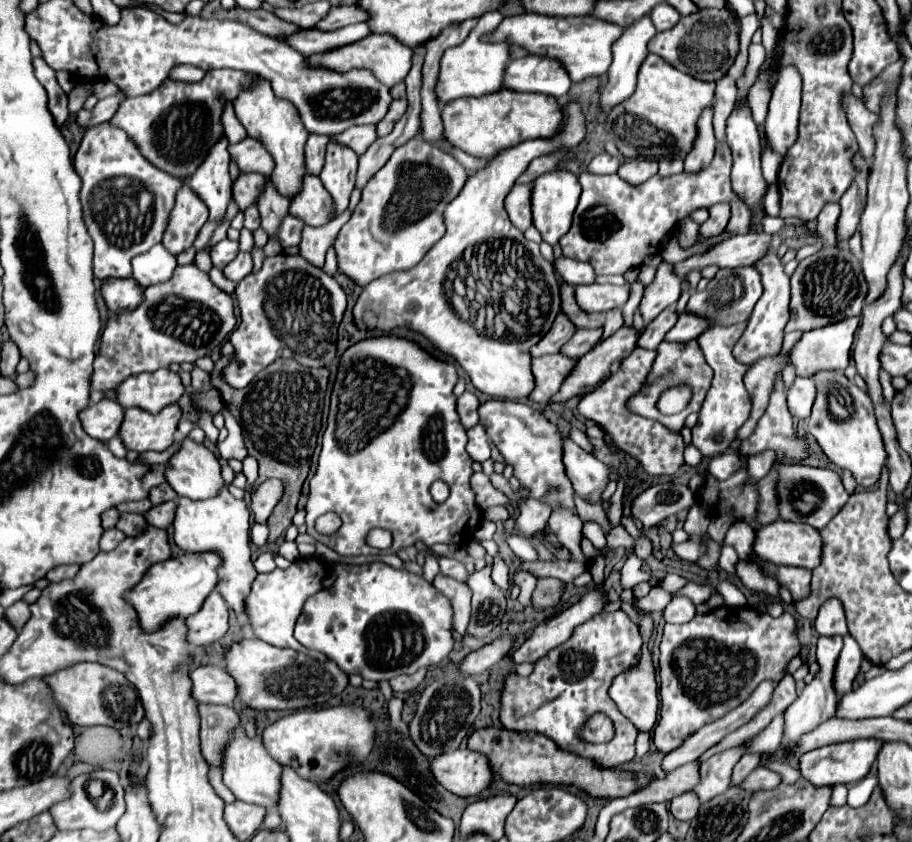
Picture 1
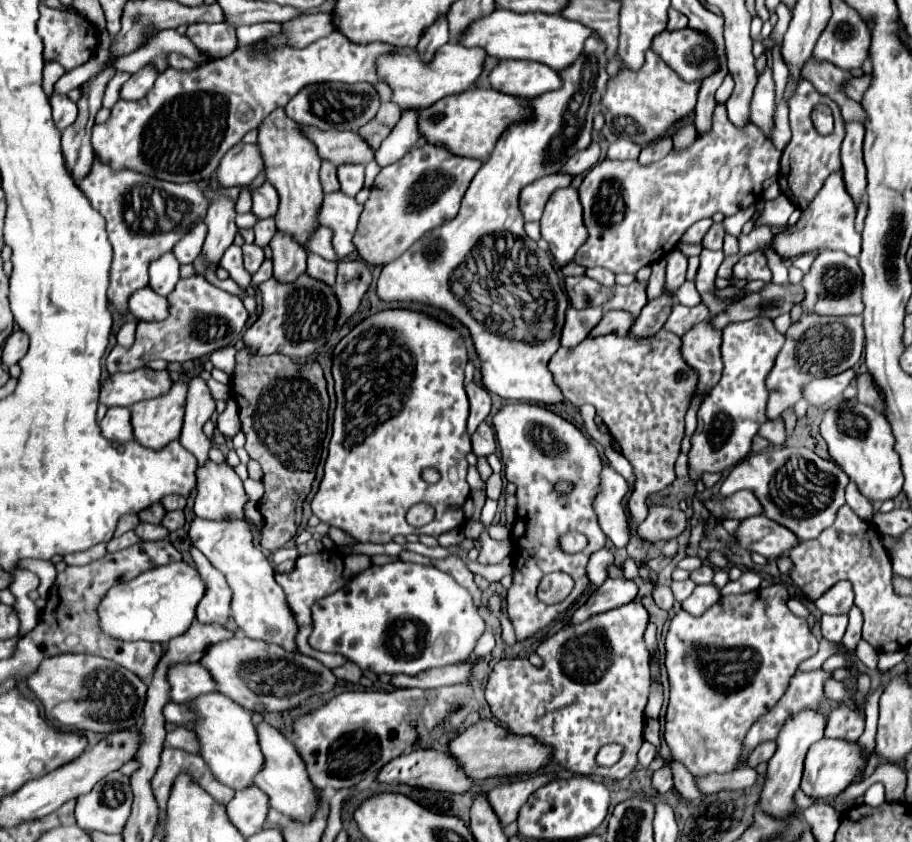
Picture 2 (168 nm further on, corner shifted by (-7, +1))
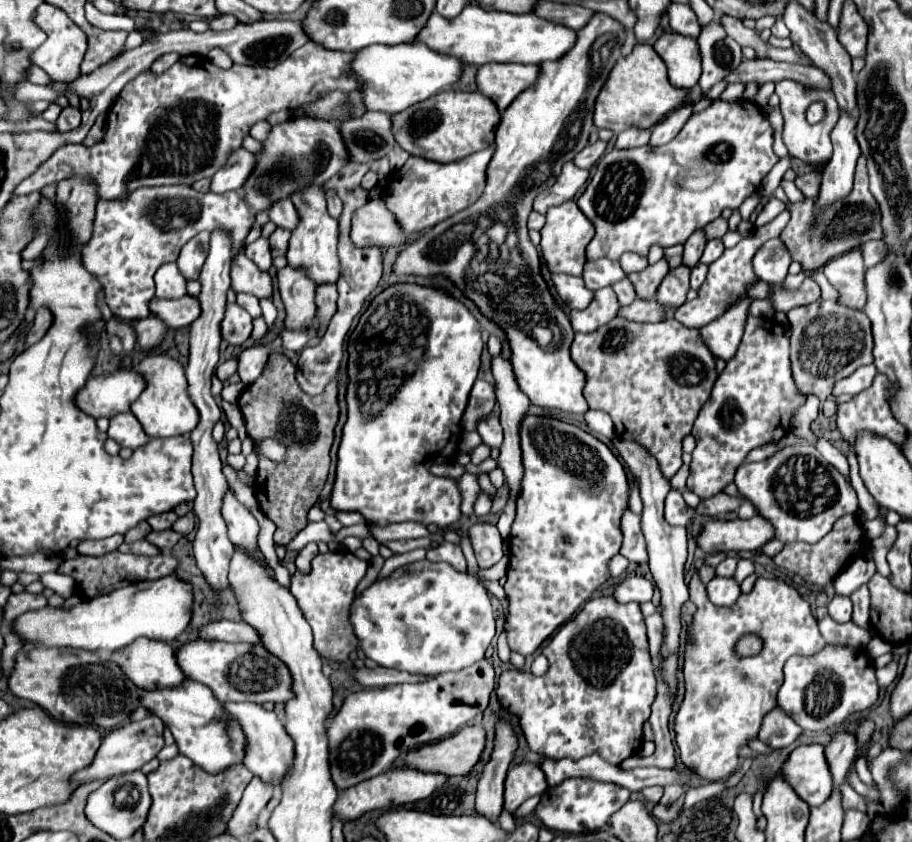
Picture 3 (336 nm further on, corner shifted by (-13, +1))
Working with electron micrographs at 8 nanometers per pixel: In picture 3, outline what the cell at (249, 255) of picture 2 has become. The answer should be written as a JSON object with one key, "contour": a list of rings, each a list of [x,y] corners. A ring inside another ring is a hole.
{"contour":[[[264,237],[256,239],[254,243],[246,245],[244,253],[246,253],[246,257],[252,259],[262,271],[268,271],[268,269],[272,267],[272,255],[270,255],[270,243],[268,243],[268,239],[264,239]]]}

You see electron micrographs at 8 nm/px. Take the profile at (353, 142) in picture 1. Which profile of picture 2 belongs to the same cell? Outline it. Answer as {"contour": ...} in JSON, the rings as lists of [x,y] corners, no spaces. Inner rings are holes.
{"contour":[[[304,127],[304,133],[314,141],[322,159],[332,161],[336,167],[342,163],[370,163],[374,149],[364,143],[358,131],[320,131],[316,127]]]}

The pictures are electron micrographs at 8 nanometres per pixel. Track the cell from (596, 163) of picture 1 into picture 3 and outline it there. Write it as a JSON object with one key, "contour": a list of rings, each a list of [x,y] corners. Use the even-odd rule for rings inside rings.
{"contour":[[[630,127],[630,129],[626,129],[626,131],[622,131],[622,133],[618,135],[618,139],[616,139],[616,147],[618,147],[618,149],[642,147],[642,145],[648,143],[648,139],[650,139],[650,129],[642,131],[642,129],[634,129],[634,127]]]}

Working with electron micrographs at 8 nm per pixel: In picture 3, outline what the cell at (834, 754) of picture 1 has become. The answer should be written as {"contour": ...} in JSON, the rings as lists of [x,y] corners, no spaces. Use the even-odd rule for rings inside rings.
{"contour":[[[818,743],[796,747],[780,767],[782,779],[810,807],[822,805],[832,791],[832,775],[824,757],[824,747]]]}

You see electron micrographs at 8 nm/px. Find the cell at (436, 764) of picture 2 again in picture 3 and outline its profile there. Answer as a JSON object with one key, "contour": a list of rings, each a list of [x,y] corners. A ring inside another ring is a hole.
{"contour":[[[404,767],[402,771],[392,769],[392,771],[386,771],[386,773],[380,773],[366,783],[358,783],[356,787],[350,787],[350,791],[340,791],[340,795],[334,803],[334,817],[340,819],[342,823],[346,823],[346,821],[354,821],[354,819],[358,819],[364,813],[374,811],[374,809],[390,809],[390,807],[396,807],[396,805],[426,799],[432,791],[436,791],[442,783],[446,783],[446,779],[448,779],[446,775],[422,773],[422,771],[416,771],[416,769],[410,769],[410,767]]]}

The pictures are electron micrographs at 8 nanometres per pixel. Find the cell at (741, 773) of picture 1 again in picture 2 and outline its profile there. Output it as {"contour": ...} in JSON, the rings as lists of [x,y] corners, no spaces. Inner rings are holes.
{"contour":[[[772,741],[772,743],[762,743],[762,745],[758,745],[756,751],[750,755],[748,765],[750,765],[750,767],[756,767],[758,763],[770,761],[770,757],[774,755],[774,751],[776,751],[776,743],[774,743],[774,741]]]}

